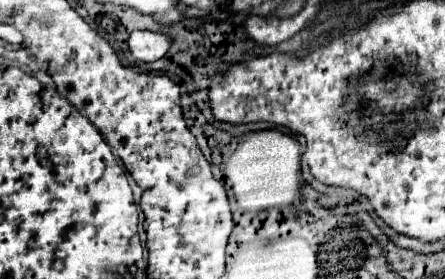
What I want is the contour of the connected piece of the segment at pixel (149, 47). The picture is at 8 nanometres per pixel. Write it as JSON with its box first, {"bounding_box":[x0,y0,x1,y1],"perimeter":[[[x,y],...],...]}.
{"bounding_box":[128,32,170,62],"perimeter":[[[132,32],[128,38],[128,50],[138,62],[156,62],[170,48],[170,38],[166,34],[154,32]]]}

